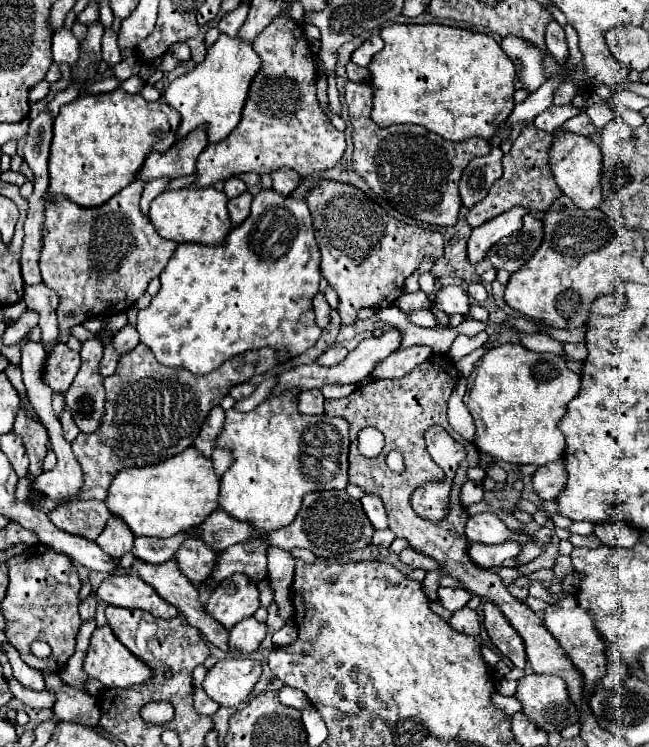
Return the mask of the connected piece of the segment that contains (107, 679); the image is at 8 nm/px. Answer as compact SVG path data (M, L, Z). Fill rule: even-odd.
M109 625L93 631L83 669L89 677L99 679L107 687L131 687L147 683L153 677L151 667L141 663L141 659L125 647Z

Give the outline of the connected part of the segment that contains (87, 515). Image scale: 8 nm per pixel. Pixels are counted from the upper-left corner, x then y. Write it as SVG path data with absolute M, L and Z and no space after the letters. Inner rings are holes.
M75 499L69 503L57 505L53 511L47 513L51 523L55 523L55 527L71 535L85 537L89 541L97 539L109 515L111 513L105 501L85 501L85 499Z

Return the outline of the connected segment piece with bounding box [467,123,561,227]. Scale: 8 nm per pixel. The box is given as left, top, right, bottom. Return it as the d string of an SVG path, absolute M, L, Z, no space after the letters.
M527 123L527 127L521 131L521 135L513 141L511 153L503 155L501 179L493 183L491 191L487 193L487 197L483 201L479 201L475 207L469 209L467 223L471 227L479 227L479 225L487 223L489 219L509 211L515 205L523 205L531 211L547 211L547 207L551 207L551 203L561 195L561 191L551 175L549 159L547 159L551 139L553 139L551 133L537 129L533 123Z

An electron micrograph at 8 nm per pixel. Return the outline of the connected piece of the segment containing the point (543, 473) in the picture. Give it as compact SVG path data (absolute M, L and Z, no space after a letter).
M563 459L547 463L533 473L533 489L543 501L557 499L565 485L567 485L567 471Z

